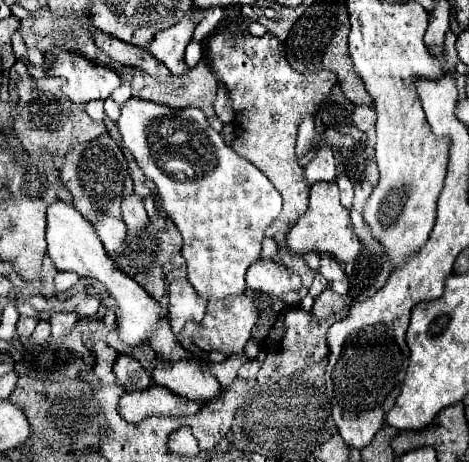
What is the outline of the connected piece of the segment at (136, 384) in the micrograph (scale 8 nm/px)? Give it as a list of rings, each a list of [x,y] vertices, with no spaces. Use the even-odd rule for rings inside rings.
[[[119,356],[115,360],[113,372],[117,376],[117,382],[127,390],[127,392],[141,392],[151,386],[151,376],[143,370],[143,366],[129,356]]]

